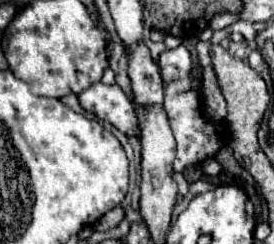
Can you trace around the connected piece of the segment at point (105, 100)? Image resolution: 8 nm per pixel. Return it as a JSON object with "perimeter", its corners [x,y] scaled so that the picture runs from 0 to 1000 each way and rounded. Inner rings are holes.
{"perimeter":[[[347,336],[332,361],[288,385],[288,426],[347,467],[361,492],[405,500],[449,549],[507,549],[500,467],[478,410],[442,377],[427,344],[391,352],[376,336]]]}

